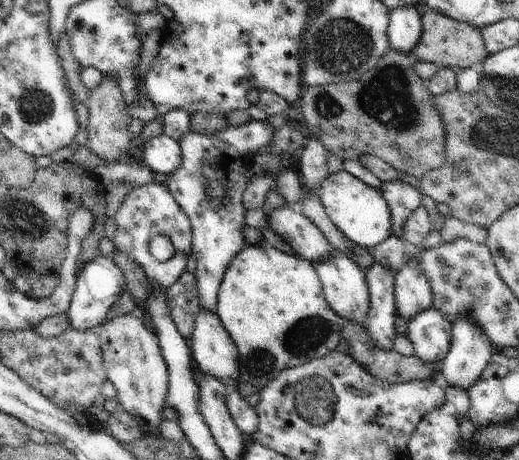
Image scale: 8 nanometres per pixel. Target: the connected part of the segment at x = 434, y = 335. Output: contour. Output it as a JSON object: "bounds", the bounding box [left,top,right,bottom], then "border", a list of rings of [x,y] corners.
{"bounds":[407,305,452,365],"border":[[[433,305],[407,322],[407,339],[422,362],[440,365],[452,340],[452,325]]]}

